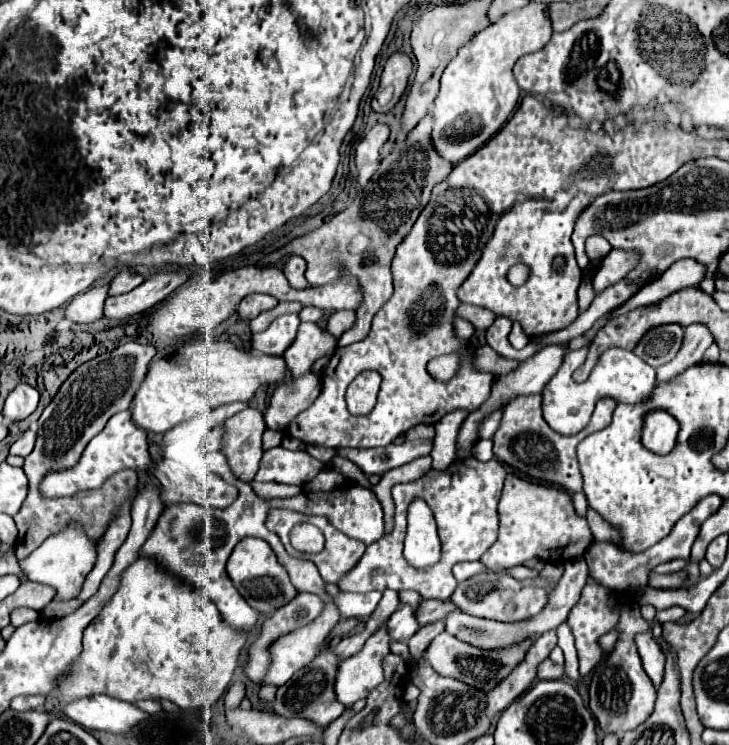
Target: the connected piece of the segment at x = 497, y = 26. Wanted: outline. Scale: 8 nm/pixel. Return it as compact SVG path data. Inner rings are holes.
M529 3L491 23L459 49L441 77L441 89L431 109L431 143L439 157L455 165L473 155L505 125L521 95L511 69L523 55L539 51L551 33L553 29L545 17L545 5Z

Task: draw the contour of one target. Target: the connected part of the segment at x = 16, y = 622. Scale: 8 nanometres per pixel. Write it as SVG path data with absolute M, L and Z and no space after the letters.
M17 607L11 611L11 625L13 627L21 627L29 621L37 621L39 613L35 609L27 609L27 607Z

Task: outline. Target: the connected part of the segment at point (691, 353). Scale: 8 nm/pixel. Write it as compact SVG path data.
M693 323L685 329L685 341L681 351L667 365L657 367L657 381L667 381L677 373L685 371L689 365L697 365L703 361L703 351L713 343L713 333L705 323Z

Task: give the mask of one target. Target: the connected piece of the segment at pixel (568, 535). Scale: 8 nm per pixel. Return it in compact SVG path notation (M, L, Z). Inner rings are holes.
M509 475L499 501L499 537L497 543L481 557L489 571L503 571L507 567L521 565L527 559L539 557L543 561L557 561L561 551L561 561L579 557L591 543L591 533L587 521L579 517L573 509L571 495L561 493L557 487L533 485L525 479Z

